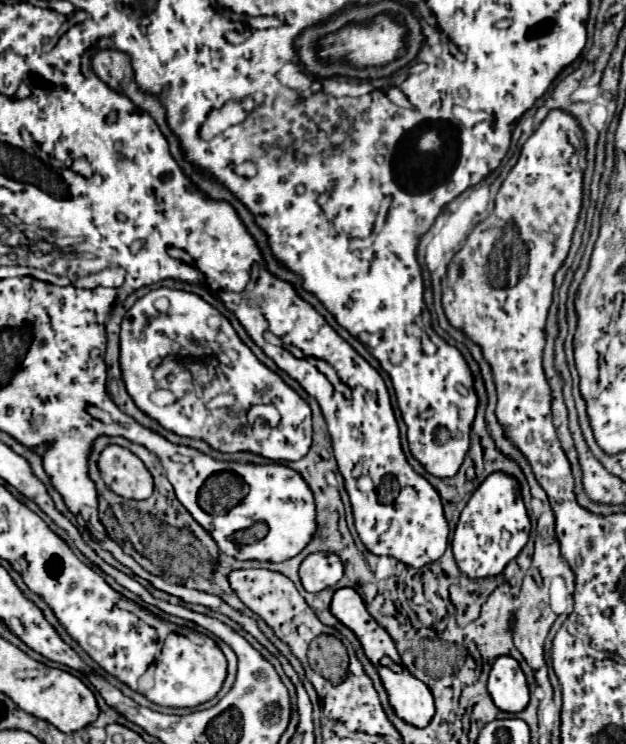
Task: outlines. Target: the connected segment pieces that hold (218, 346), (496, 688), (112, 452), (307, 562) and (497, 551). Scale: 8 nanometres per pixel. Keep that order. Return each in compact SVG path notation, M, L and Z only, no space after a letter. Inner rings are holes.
M158 287L158 289L148 291L144 297L140 297L122 321L120 367L122 367L122 377L124 377L124 383L126 383L126 389L128 389L130 397L134 399L134 403L146 415L154 417L162 427L166 427L168 431L174 431L176 435L186 435L186 437L194 437L194 439L200 437L206 443L210 443L210 447L224 451L224 453L252 451L252 453L258 453L258 455L272 459L272 461L298 461L310 449L310 443L312 443L312 411L310 411L310 405L292 387L288 387L278 373L270 371L264 363L260 363L258 357L242 343L242 339L238 337L238 333L234 331L230 321L218 309L214 309L210 303L206 303L202 297L198 297L196 293ZM162 361L174 363L174 367L172 367L170 375L162 377L162 381L156 381L154 371ZM168 387L170 389L176 387L174 391L178 393L178 403L174 403L170 407L154 405L150 401L150 393L156 391L156 389L168 389ZM220 393L230 393L236 399L244 399L244 401L254 399L254 401L274 403L280 411L282 419L274 429L258 433L256 429L250 427L250 423L246 419L246 411L250 407L246 407L244 401L236 403L236 411L240 411L240 415L238 413L230 415L230 411L220 413L220 411L206 409L204 403L208 403L208 399L212 399Z
M496 659L488 677L488 693L494 705L506 713L520 713L528 705L526 677L516 659Z
M108 445L102 449L98 469L104 483L120 497L148 499L154 491L154 481L146 465L120 445Z
M312 553L300 565L300 579L306 591L318 593L334 587L344 575L342 561L336 553Z
M496 471L480 483L480 487L472 493L470 501L462 509L452 539L452 551L460 571L466 577L490 577L502 573L502 569L522 551L529 540L529 534L530 517L526 513L516 479Z

